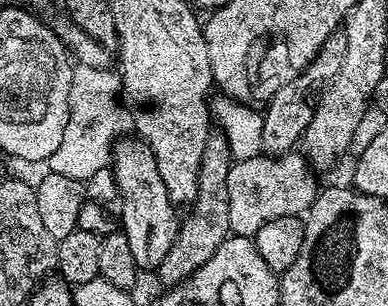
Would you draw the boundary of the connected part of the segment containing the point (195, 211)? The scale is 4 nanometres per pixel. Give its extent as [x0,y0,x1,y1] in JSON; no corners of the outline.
[157,134,232,286]

